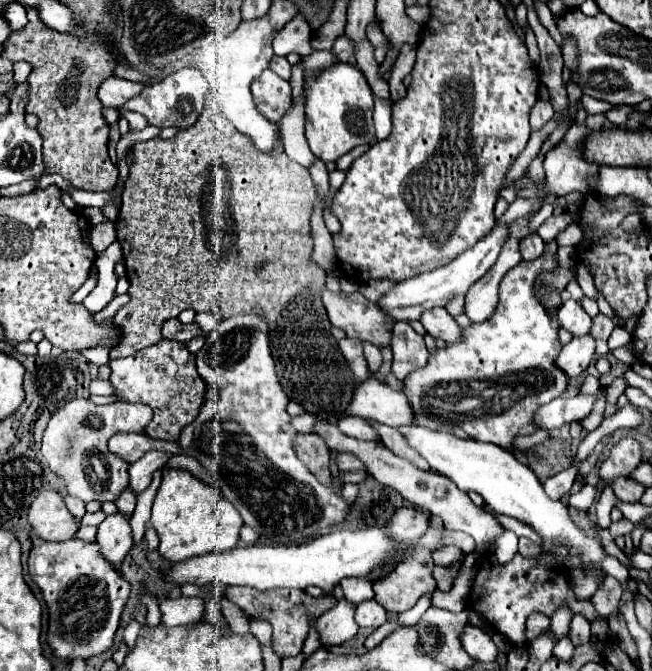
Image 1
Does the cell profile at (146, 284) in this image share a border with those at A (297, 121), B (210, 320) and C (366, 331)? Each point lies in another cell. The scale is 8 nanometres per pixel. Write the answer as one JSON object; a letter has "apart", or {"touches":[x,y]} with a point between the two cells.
{"A":{"touches":[296,161]},"B":{"touches":[211,312]},"C":{"touches":[324,307]}}

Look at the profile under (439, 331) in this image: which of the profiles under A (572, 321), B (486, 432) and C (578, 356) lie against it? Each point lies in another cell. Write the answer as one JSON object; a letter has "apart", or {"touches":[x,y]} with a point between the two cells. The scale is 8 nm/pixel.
{"A":"apart","B":{"touches":[455,340]},"C":"apart"}

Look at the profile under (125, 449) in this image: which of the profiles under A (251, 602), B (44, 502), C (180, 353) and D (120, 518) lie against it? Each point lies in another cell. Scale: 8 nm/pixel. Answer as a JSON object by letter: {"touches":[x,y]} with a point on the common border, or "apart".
{"A":"apart","B":"apart","C":{"touches":[158,439]},"D":"apart"}

